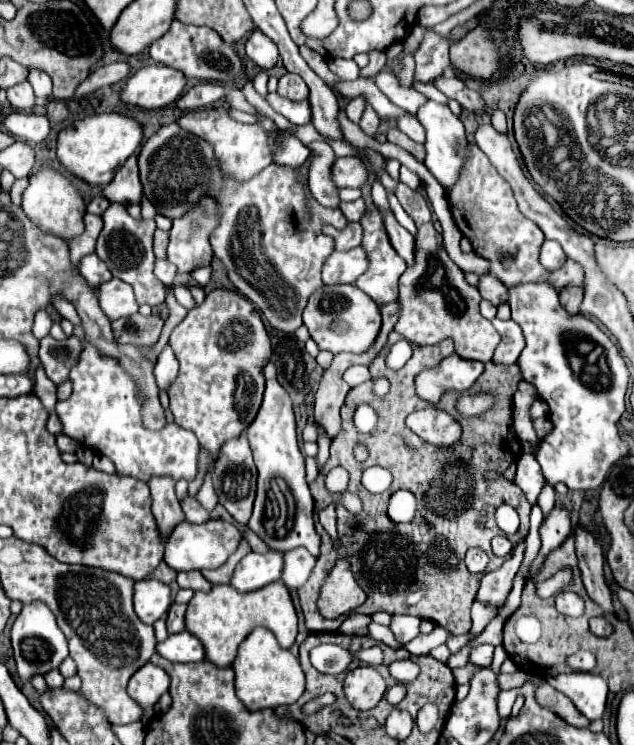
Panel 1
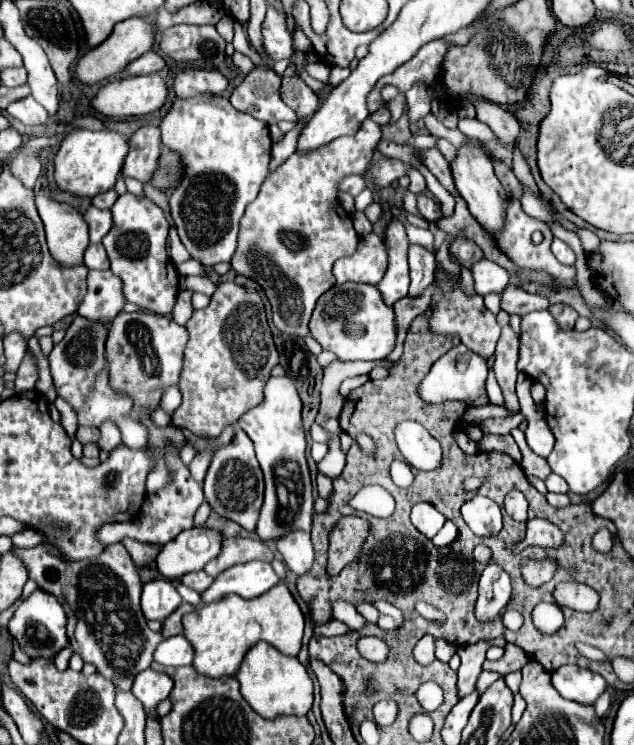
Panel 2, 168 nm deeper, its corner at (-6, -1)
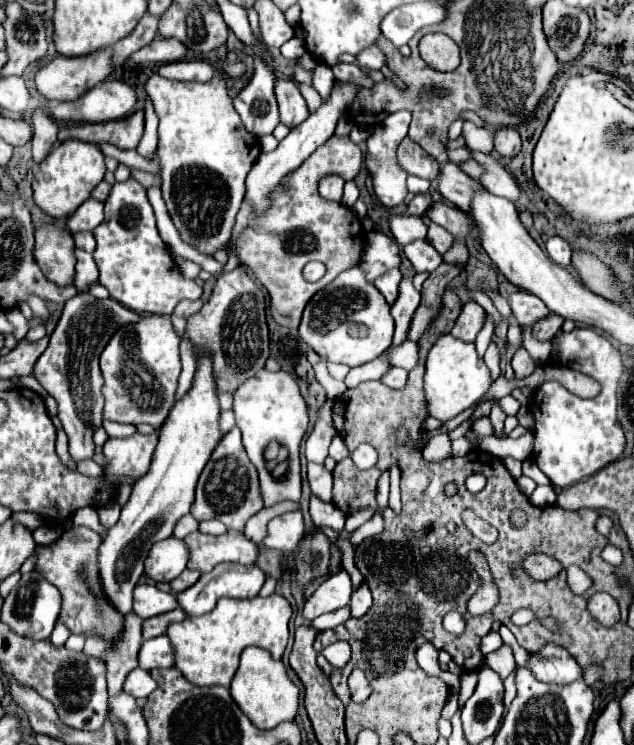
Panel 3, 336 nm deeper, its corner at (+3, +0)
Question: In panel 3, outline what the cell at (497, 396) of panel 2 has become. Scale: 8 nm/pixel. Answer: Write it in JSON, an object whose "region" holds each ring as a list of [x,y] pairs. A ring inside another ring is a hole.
{"region":[[[488,314],[482,330],[479,332],[475,347],[478,355],[483,357],[494,335],[495,323],[493,318]]]}

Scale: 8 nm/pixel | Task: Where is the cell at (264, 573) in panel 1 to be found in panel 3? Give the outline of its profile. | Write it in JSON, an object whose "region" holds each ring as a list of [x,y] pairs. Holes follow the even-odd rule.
{"region":[[[221,563],[211,573],[201,575],[199,581],[193,587],[185,589],[183,593],[179,593],[177,595],[177,601],[179,601],[181,609],[187,615],[191,615],[191,617],[205,615],[205,613],[209,613],[209,611],[215,609],[215,605],[217,605],[217,601],[221,597],[233,597],[233,599],[253,599],[253,597],[257,597],[257,593],[263,587],[263,583],[265,583],[265,573],[257,565]]]}

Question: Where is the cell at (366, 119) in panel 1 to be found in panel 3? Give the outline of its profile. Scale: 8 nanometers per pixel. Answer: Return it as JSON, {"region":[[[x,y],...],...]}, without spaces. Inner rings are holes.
{"region":[[[333,135],[331,141],[321,145],[295,173],[287,177],[285,189],[273,193],[271,209],[251,219],[249,227],[235,241],[233,249],[241,263],[249,267],[269,291],[271,315],[279,325],[297,327],[307,301],[341,271],[359,265],[365,247],[365,231],[359,217],[355,217],[355,213],[351,213],[351,209],[343,203],[335,205],[319,197],[317,183],[327,173],[337,173],[343,179],[355,179],[361,163],[361,149],[349,137]],[[309,261],[321,261],[327,267],[327,273],[315,283],[303,279],[303,267]]]}

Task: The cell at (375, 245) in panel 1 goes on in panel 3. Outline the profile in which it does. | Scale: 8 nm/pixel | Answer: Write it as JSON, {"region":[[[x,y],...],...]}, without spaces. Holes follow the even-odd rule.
{"region":[[[391,269],[383,277],[375,279],[375,287],[383,293],[383,297],[387,299],[389,305],[393,305],[397,295],[399,295],[399,281],[401,281],[401,271],[399,269]]]}

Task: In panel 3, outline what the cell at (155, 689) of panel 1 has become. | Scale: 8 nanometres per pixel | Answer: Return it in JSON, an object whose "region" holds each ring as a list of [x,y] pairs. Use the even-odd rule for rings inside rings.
{"region":[[[139,667],[133,669],[123,683],[123,691],[133,697],[149,697],[155,687],[157,687],[157,683],[153,681],[153,677]]]}

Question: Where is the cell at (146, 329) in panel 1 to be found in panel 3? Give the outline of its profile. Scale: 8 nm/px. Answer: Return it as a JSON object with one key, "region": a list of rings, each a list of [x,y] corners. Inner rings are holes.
{"region":[[[149,315],[139,323],[121,327],[101,353],[101,373],[105,379],[103,417],[133,425],[147,423],[159,429],[175,403],[181,373],[179,343],[181,339],[173,331],[169,317]]]}

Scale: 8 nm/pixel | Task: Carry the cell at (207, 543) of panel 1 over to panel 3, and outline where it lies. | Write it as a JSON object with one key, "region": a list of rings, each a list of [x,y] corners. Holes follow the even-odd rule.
{"region":[[[169,537],[165,541],[159,541],[151,547],[149,557],[145,561],[145,573],[153,581],[173,581],[177,575],[183,573],[187,565],[189,553],[181,539]]]}

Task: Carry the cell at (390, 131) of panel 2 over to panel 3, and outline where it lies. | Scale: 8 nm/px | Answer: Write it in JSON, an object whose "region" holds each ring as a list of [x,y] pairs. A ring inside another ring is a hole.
{"region":[[[405,137],[399,143],[397,159],[409,175],[417,175],[417,177],[427,179],[427,181],[433,181],[435,177],[439,177],[439,163],[409,137]]]}

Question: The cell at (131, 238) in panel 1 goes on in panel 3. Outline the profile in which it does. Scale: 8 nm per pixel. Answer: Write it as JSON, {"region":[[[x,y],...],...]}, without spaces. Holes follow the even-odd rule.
{"region":[[[129,177],[125,183],[115,183],[109,199],[105,201],[105,221],[93,231],[97,247],[93,259],[99,269],[99,283],[105,285],[113,299],[135,313],[171,315],[175,303],[181,299],[197,299],[203,289],[185,279],[171,259],[169,247],[159,237],[155,227],[153,207],[147,199],[147,191]]]}

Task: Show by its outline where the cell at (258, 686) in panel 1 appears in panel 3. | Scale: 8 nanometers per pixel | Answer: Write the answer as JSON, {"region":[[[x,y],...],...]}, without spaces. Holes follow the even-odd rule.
{"region":[[[247,647],[241,653],[239,669],[229,687],[231,697],[237,701],[239,709],[255,723],[259,729],[273,729],[283,721],[293,721],[299,705],[299,689],[287,677],[287,671],[281,661],[271,659],[261,647]]]}

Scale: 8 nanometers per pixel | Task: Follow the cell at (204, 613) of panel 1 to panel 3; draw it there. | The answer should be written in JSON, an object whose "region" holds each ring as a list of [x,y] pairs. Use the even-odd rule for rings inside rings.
{"region":[[[281,595],[255,597],[255,599],[221,599],[217,607],[201,617],[187,617],[181,623],[171,623],[167,629],[167,637],[175,649],[175,667],[183,673],[183,677],[199,687],[207,685],[223,685],[229,687],[231,679],[239,665],[239,655],[245,647],[257,645],[271,653],[273,659],[281,659],[289,629],[287,623],[291,619],[291,605]]]}

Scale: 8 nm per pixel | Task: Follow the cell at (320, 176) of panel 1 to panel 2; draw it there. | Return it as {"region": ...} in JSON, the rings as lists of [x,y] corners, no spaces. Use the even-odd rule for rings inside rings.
{"region":[[[348,176],[344,178],[344,182],[340,182],[340,192],[348,192],[352,196],[362,192],[364,188],[366,188],[366,182],[360,176]]]}

